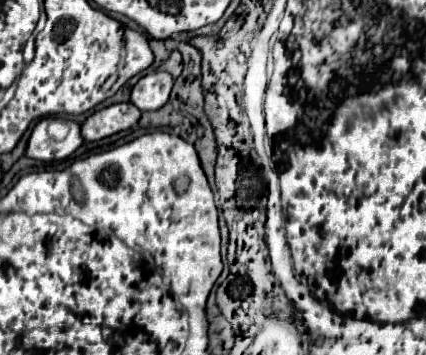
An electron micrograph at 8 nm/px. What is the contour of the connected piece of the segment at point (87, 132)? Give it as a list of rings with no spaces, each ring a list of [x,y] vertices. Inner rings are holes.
[[[131,102],[113,104],[113,106],[107,106],[107,108],[91,114],[83,122],[81,134],[89,142],[101,140],[101,138],[113,136],[117,132],[129,130],[131,126],[135,126],[139,122],[139,118],[141,118],[141,112],[135,104],[131,104]]]

